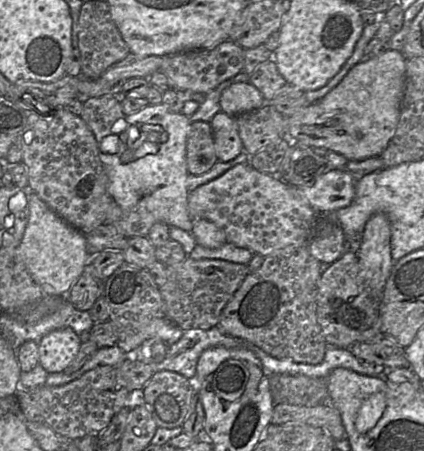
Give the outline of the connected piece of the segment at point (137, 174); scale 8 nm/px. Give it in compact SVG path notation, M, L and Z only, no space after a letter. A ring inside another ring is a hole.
M160 103L148 104L138 112L126 115L125 121L127 127L137 125L140 128L140 136L130 146L131 150L137 150L146 141L151 130L165 132L167 139L160 144L156 154L149 154L129 163L122 163L117 153L103 153L102 143L98 143L99 157L108 177L108 194L123 212L137 212L140 216L152 215L157 222L191 233L193 219L188 211L189 191L186 188L189 175L186 160L186 145L191 126L189 117L183 113L174 113Z

